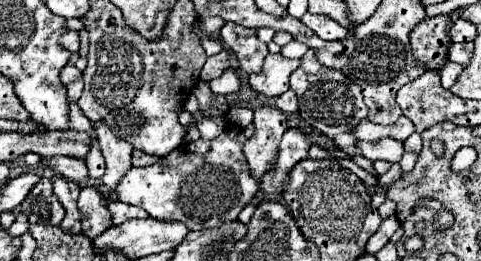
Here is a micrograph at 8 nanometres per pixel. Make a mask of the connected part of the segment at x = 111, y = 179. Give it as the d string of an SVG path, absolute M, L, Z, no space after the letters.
M94 125L94 129L98 133L98 143L106 159L106 173L102 175L102 183L108 187L110 201L116 201L116 187L132 169L132 147L130 143L112 135L106 125Z

